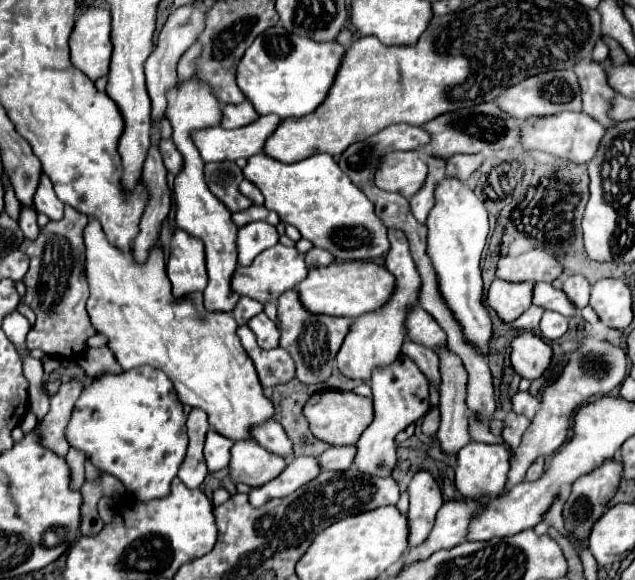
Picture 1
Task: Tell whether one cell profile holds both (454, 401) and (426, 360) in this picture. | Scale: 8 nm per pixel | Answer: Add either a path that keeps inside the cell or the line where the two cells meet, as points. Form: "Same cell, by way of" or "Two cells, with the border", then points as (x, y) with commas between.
Two cells, with the border (438, 353), (438, 357), (440, 358), (439, 366), (441, 373), (441, 385), (439, 392)

